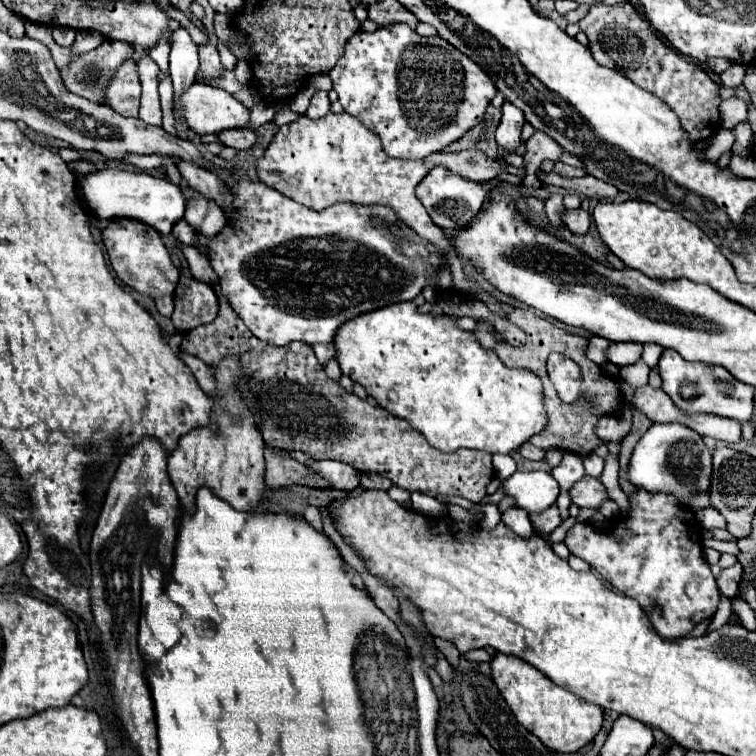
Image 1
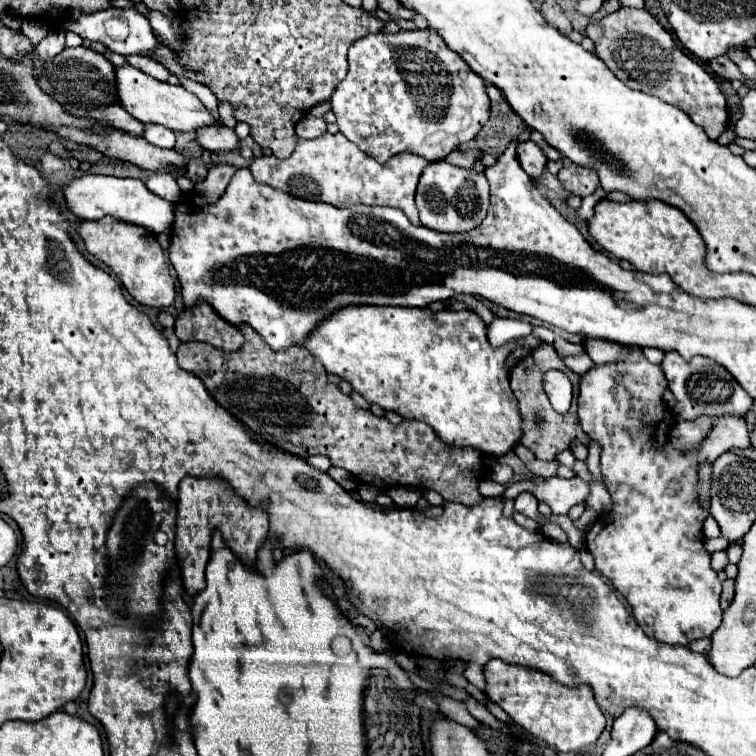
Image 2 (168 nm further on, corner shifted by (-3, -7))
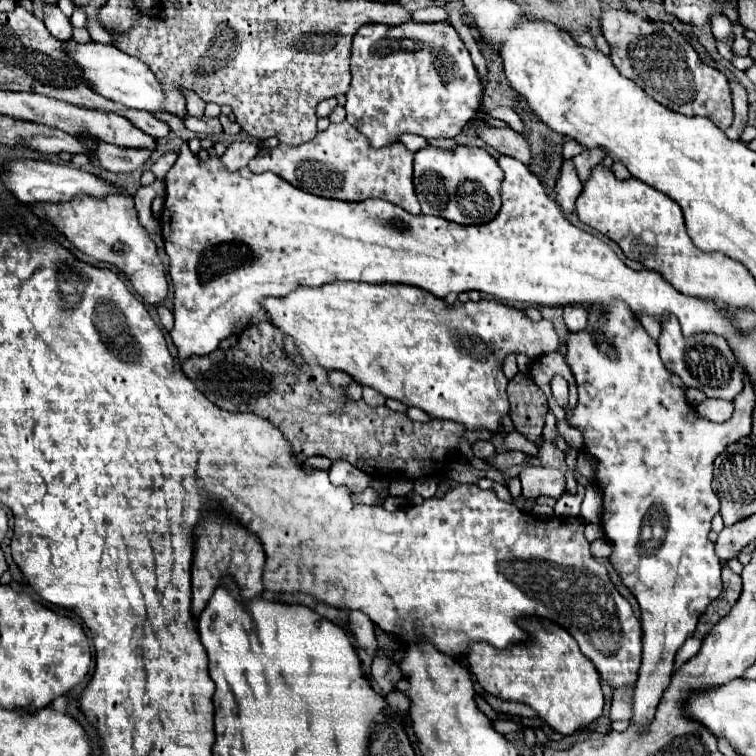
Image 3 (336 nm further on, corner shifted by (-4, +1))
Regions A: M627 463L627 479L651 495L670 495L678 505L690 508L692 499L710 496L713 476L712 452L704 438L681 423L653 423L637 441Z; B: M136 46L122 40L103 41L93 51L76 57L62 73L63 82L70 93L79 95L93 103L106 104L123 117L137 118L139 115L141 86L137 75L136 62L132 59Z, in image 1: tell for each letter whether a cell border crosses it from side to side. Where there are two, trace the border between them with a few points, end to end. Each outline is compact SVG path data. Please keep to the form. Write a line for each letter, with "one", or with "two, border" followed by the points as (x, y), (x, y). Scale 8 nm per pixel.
A: one
B: two, border (131, 59), (126, 58), (108, 79), (103, 93), (105, 102)

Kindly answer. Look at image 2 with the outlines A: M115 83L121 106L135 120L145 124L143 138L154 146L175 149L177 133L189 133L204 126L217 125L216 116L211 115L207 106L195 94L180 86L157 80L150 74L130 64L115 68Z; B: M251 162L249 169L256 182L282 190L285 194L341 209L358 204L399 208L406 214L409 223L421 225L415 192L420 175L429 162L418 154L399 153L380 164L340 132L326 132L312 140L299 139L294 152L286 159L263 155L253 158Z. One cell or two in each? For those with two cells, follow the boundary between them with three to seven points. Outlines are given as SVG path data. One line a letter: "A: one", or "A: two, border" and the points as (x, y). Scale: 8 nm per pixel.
A: two, border (145, 125), (147, 123), (156, 123), (176, 133)
B: one

